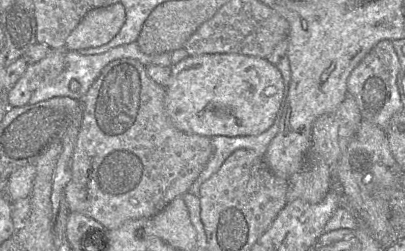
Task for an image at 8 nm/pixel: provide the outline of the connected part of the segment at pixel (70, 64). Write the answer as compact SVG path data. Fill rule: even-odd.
M136 41L130 44L112 48L107 52L98 55L80 55L76 53L76 51L66 51L64 71L56 78L54 83L35 90L31 95L29 104L36 104L38 102L42 102L53 97L70 97L81 101L90 86L99 76L101 70L110 62L122 58L135 59L143 64L145 67L149 65L172 66L171 53L147 55L140 50Z

